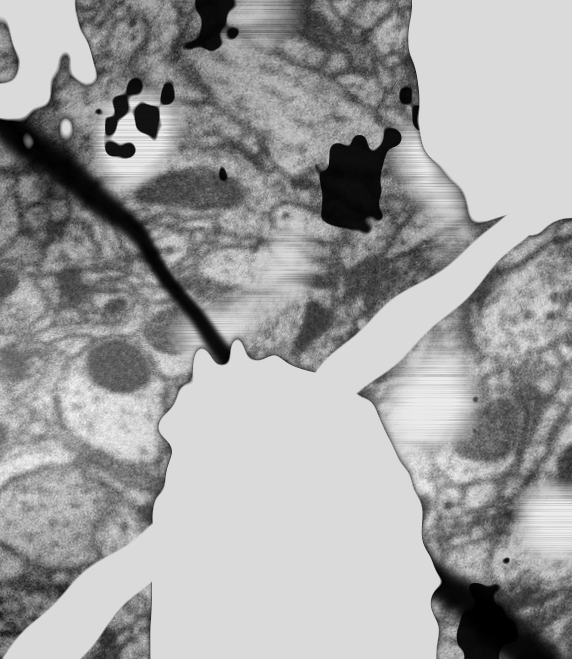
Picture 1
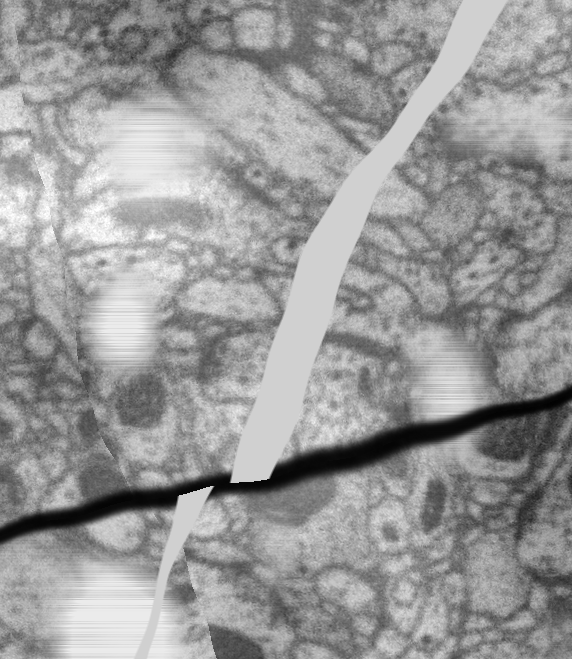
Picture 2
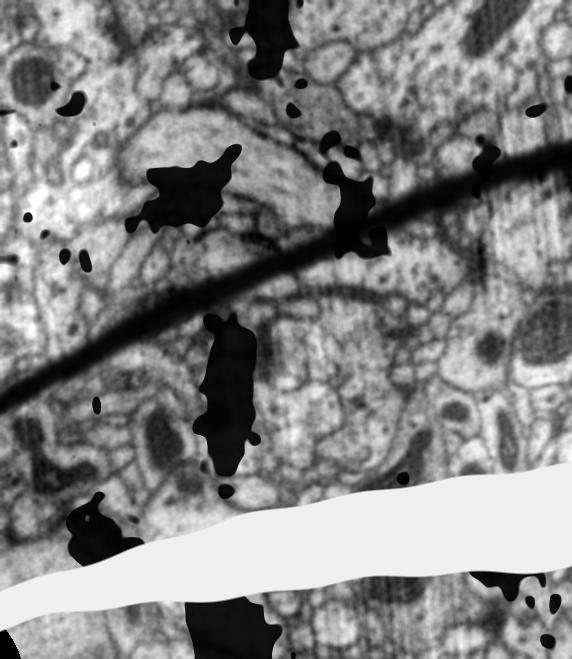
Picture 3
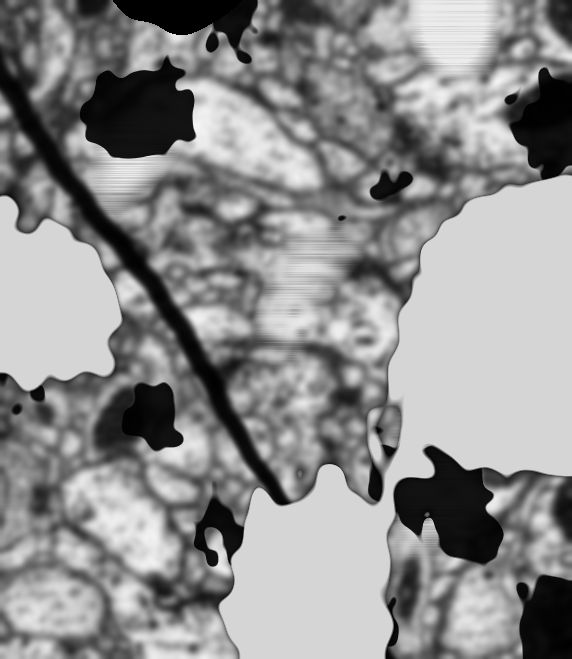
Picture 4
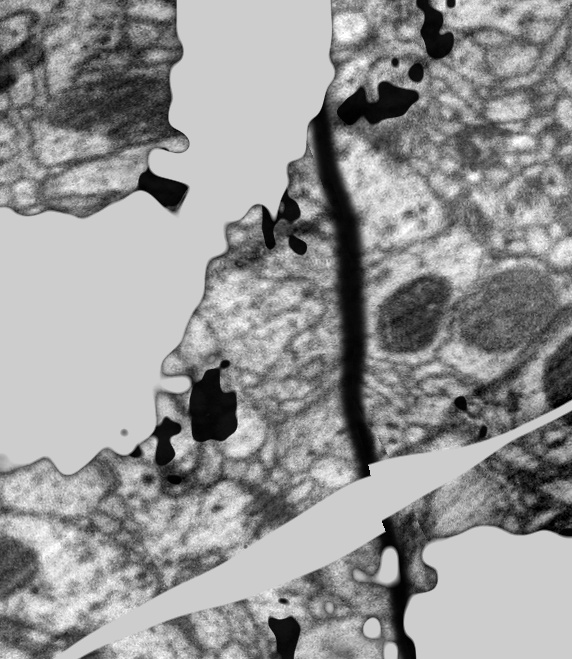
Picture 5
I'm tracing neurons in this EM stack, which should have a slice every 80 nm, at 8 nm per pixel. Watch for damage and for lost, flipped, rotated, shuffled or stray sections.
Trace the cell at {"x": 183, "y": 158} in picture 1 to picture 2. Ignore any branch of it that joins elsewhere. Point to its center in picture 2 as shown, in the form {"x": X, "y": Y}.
{"x": 206, "y": 204}

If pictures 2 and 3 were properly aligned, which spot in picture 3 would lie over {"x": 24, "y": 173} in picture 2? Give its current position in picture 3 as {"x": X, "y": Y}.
{"x": 26, "y": 288}

